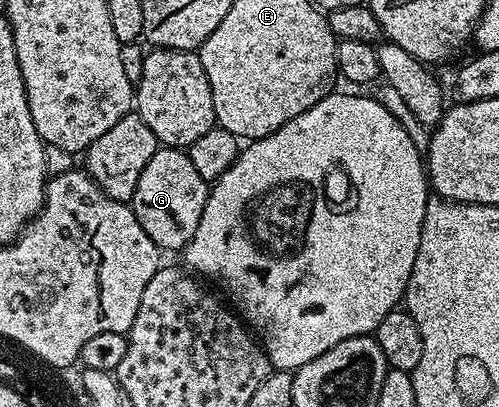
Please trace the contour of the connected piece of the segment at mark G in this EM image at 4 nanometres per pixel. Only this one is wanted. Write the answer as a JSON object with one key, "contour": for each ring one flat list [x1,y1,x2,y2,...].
{"contour":[[163,146,155,151,153,160,145,164,145,172,137,180,137,188,129,203,141,228,149,232,160,251,182,251,193,240,197,224,201,224,201,212,205,212,205,200,209,183,193,168,186,149]]}

